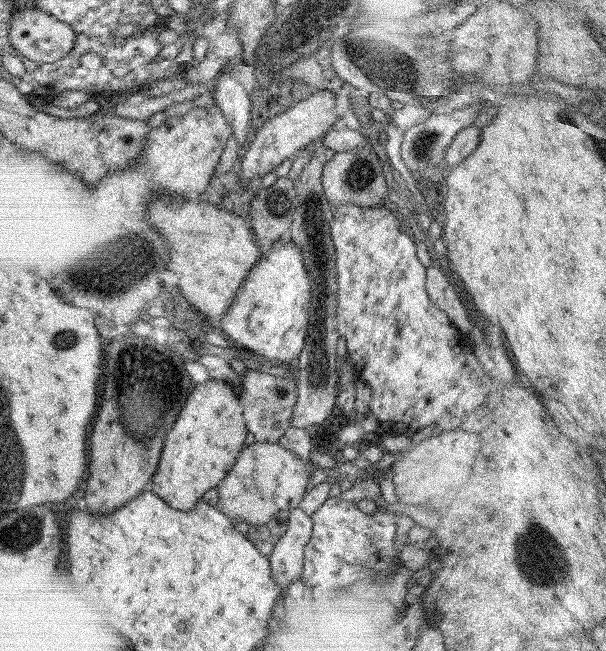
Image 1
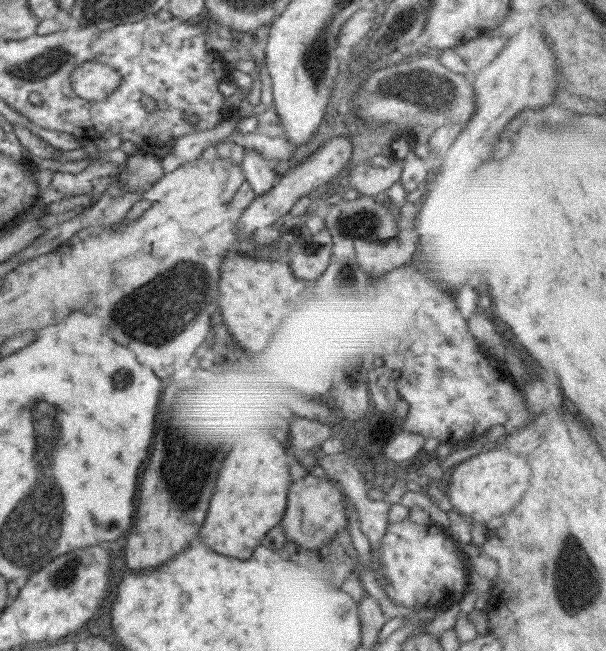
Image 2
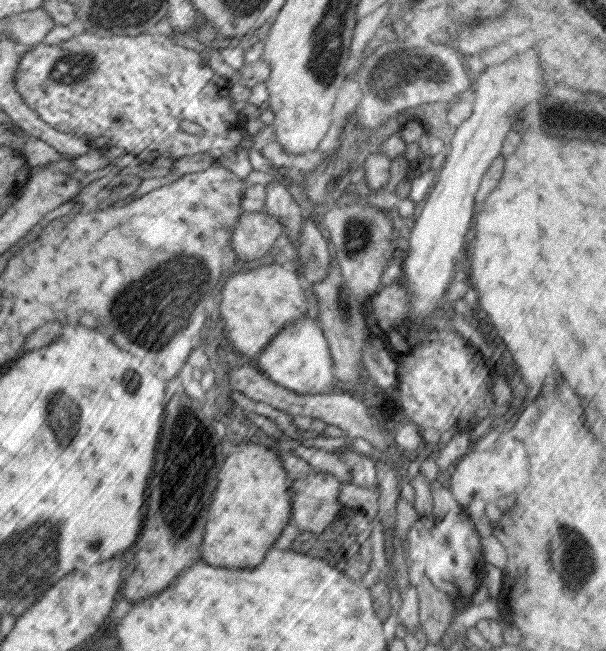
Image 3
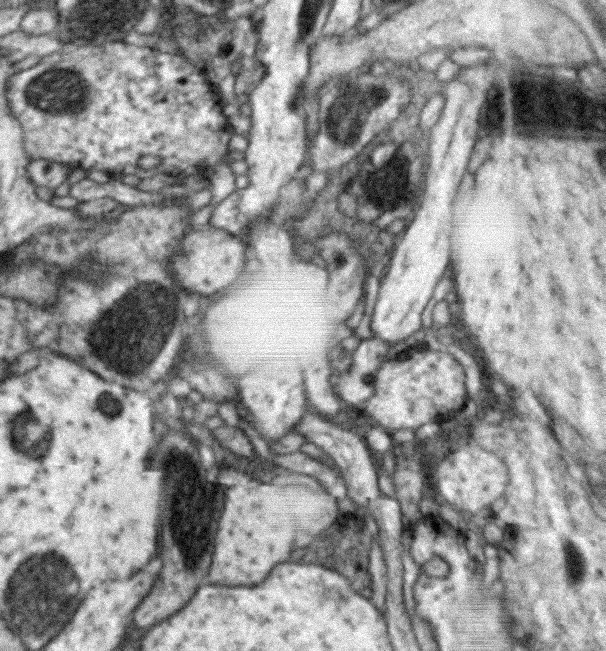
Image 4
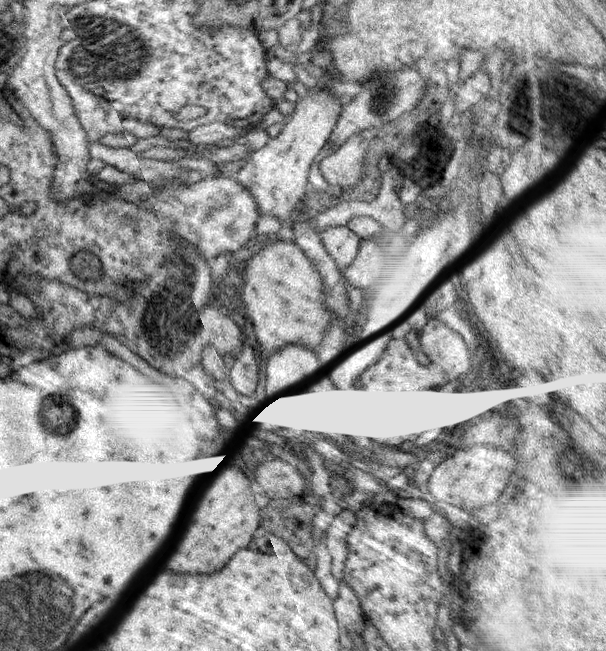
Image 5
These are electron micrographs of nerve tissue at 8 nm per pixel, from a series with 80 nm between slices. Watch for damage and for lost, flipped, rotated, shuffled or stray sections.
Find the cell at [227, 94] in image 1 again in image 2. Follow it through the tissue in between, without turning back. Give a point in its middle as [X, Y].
[256, 171]

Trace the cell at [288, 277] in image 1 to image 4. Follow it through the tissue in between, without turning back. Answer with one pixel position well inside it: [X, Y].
[271, 389]

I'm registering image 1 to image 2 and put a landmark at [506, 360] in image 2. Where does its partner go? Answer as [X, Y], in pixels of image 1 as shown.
[456, 328]

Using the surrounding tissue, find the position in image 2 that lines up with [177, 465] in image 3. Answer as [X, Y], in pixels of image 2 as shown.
[180, 457]

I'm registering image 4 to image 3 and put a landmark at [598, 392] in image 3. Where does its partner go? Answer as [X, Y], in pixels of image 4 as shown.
[574, 410]

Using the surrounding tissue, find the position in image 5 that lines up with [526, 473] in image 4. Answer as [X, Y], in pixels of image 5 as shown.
[532, 464]

